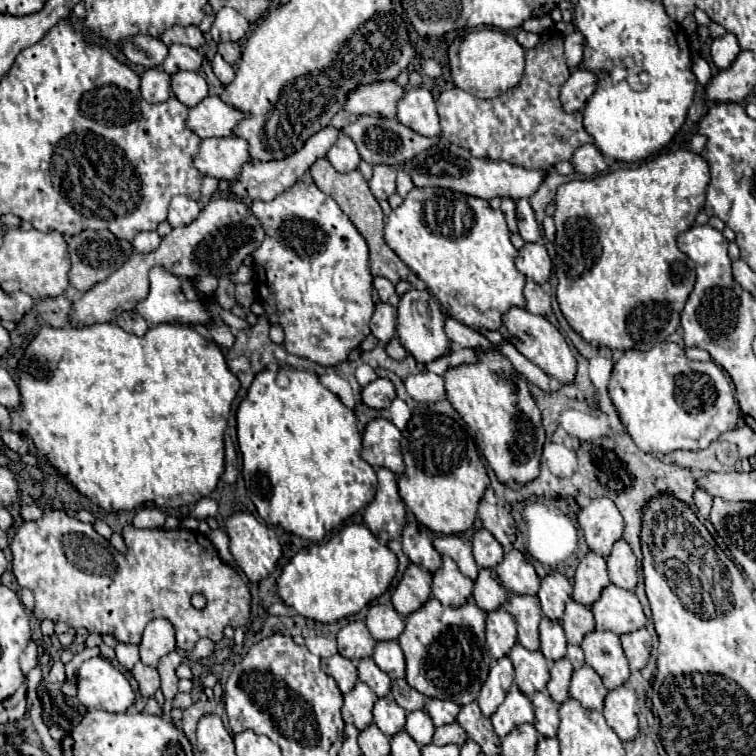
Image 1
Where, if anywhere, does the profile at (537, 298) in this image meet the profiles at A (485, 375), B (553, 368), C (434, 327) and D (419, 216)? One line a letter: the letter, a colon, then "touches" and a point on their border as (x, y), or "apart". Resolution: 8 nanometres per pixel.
A: apart
B: touches (534, 313)
C: apart
D: touches (523, 294)

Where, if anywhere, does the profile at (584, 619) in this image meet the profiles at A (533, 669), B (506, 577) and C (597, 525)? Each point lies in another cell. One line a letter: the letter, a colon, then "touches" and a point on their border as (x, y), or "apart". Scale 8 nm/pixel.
A: apart
B: apart
C: apart

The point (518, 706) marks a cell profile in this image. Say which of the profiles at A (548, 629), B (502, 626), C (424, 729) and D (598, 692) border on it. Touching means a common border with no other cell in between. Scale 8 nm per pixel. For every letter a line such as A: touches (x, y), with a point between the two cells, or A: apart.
A: apart
B: apart
C: apart
D: apart

